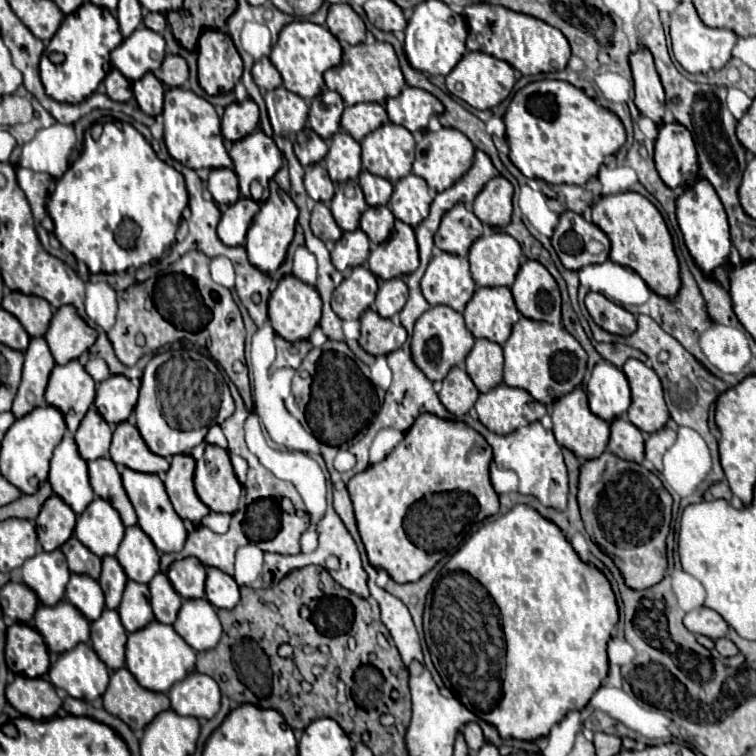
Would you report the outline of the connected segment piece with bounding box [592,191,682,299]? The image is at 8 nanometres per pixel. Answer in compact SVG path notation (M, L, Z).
M626 191L600 197L592 207L592 221L610 239L610 261L634 269L656 295L668 299L674 299L678 295L682 281L672 235L660 211L644 195Z

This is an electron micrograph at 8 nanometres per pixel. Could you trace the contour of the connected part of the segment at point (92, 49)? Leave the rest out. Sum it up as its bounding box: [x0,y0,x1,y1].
[40,1,124,103]

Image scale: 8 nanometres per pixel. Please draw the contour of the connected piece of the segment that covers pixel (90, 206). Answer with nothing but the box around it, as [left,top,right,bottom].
[46,117,188,273]

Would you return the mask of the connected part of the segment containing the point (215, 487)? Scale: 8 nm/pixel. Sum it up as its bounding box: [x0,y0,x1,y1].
[196,445,242,513]

